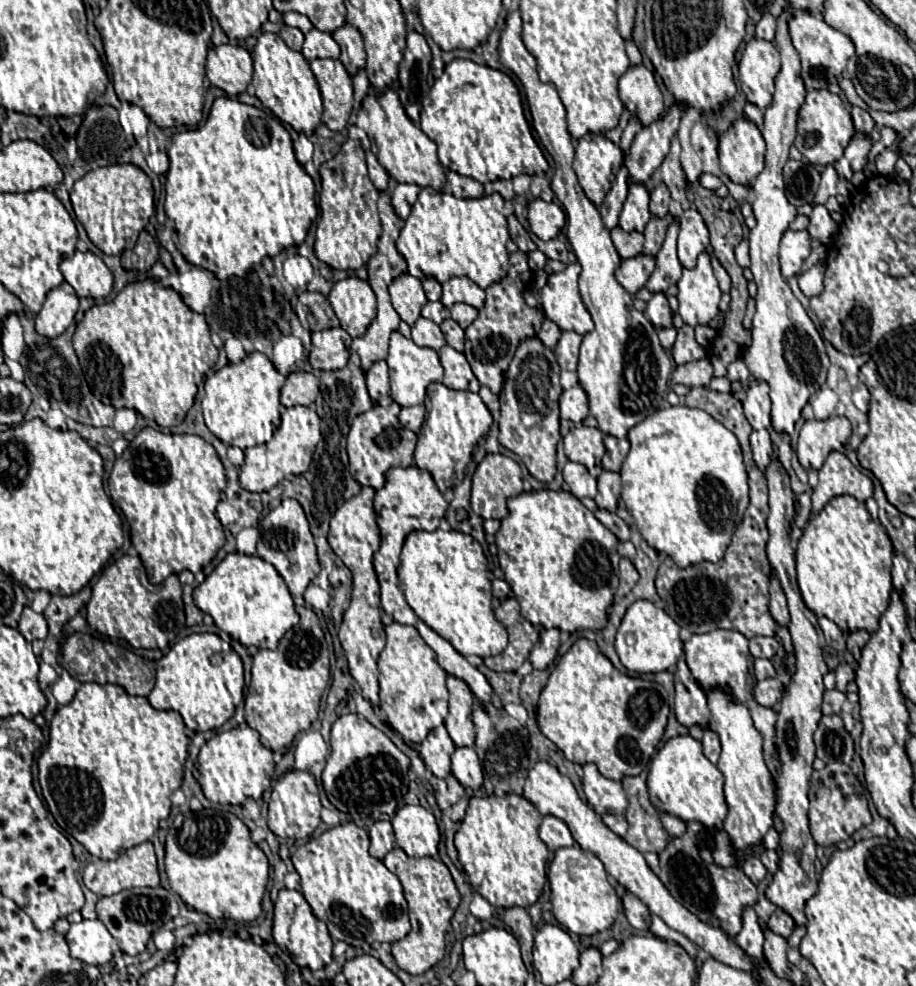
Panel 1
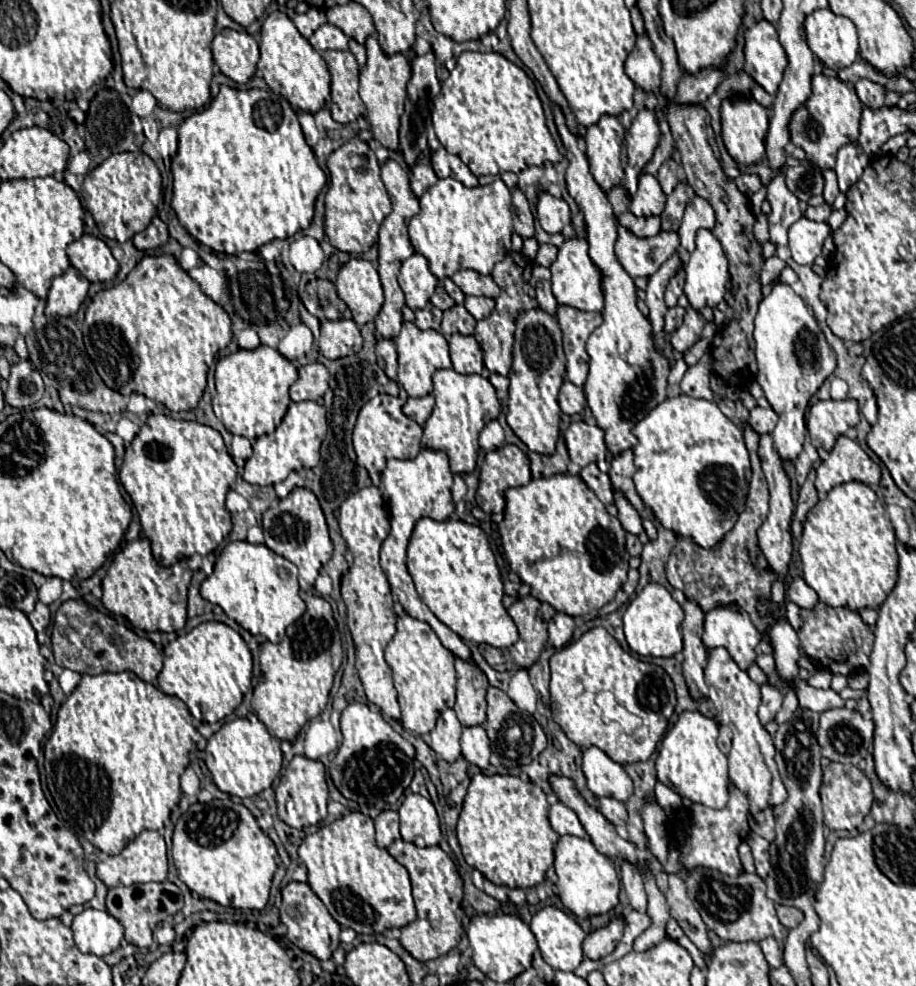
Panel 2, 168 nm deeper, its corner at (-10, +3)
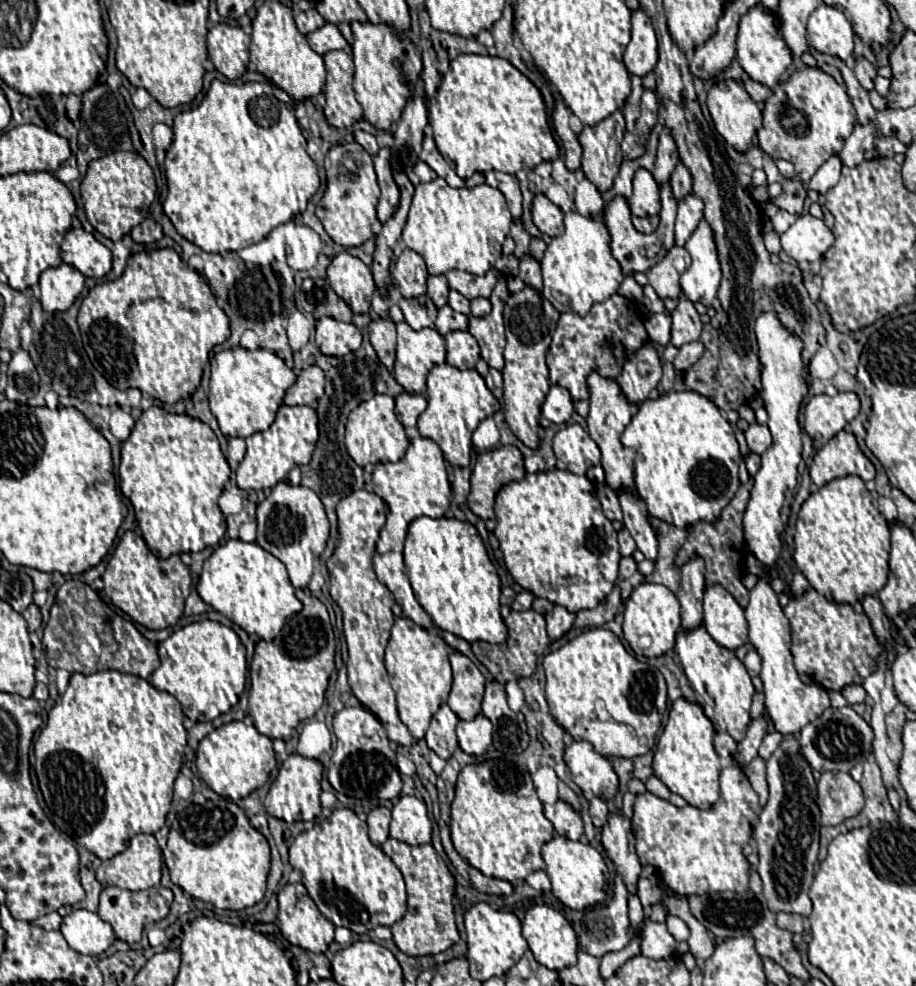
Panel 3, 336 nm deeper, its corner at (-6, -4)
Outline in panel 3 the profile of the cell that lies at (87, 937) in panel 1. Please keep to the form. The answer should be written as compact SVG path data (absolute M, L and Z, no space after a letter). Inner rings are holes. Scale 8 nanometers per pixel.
M76 908L64 916L60 932L72 950L90 956L106 952L106 948L116 940L112 926L104 922L96 912L84 908Z

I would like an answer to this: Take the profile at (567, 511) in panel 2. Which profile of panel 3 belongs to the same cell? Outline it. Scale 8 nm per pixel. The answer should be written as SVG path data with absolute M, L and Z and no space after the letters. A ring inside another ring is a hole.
M546 470L526 474L522 480L502 486L496 494L496 538L504 552L504 562L512 578L532 592L534 596L546 598L552 604L566 606L570 612L596 608L618 580L618 542L612 522L606 518L596 496L596 487L586 476L572 474L568 470Z

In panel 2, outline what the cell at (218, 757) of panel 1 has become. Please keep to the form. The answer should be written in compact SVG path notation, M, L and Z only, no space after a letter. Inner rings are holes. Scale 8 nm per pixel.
M252 715L251 719L248 717L244 717L244 719L238 717L238 719L234 719L234 721L224 723L222 729L216 731L216 733L208 739L208 745L206 745L206 751L204 751L204 763L206 763L206 767L210 769L212 779L214 779L216 787L218 787L220 791L230 793L230 795L236 795L236 797L240 797L240 799L244 799L244 797L254 797L254 795L262 793L264 789L268 789L268 787L274 783L274 779L278 777L278 773L280 773L280 767L282 767L280 739L272 737L272 735L266 731L264 723L258 721L254 715ZM264 763L268 765L268 767L266 767L266 773L264 773L264 769L260 767L260 765L264 765Z

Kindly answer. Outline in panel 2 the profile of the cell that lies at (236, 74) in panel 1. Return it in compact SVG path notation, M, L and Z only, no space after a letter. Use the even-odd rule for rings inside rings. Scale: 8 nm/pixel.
M234 29L220 31L212 41L212 53L218 69L236 83L246 83L256 73L258 43L248 33Z

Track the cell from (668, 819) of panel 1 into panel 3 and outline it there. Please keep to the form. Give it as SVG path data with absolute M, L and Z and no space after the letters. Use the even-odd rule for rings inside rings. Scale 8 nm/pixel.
M650 776L648 780L646 780L646 788L648 788L648 792L652 792L652 794L656 794L656 796L660 796L660 798L670 798L670 790L666 788L666 784L662 782L662 780L658 780L656 776Z

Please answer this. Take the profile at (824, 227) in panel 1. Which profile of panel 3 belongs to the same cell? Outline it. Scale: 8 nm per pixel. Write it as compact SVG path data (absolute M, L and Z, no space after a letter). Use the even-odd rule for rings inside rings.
M832 154L820 168L818 172L814 174L814 178L810 180L808 188L820 192L820 194L826 194L830 190L830 186L834 186L840 178L840 168L842 168L842 160L838 154Z

